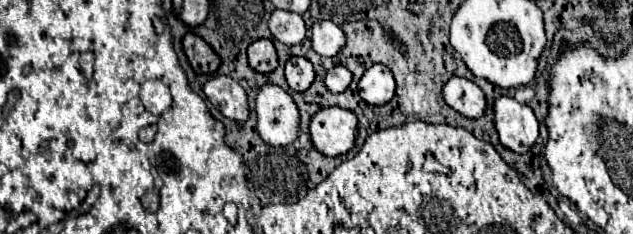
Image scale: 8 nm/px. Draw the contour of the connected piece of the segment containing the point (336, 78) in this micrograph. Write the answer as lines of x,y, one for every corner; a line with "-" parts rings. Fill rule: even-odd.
335,66
325,74
325,86
327,90
331,90
333,94
343,92
347,86
351,84
351,72
345,66

